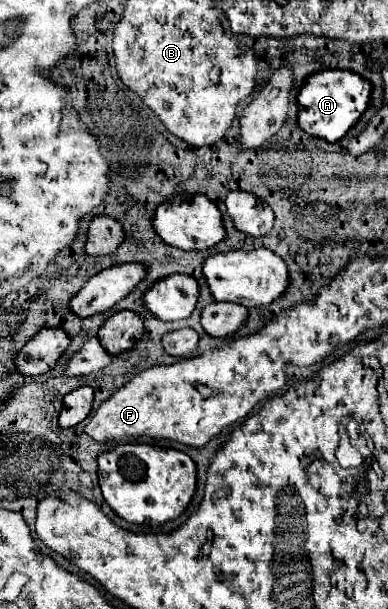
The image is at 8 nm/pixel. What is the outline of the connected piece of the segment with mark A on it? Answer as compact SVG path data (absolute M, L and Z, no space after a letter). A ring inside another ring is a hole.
M339 69L319 71L319 75L311 75L303 83L297 95L299 105L297 125L311 137L327 139L329 143L341 141L345 133L357 123L357 119L369 107L369 95L371 95L369 81L355 75L353 71L339 71Z

